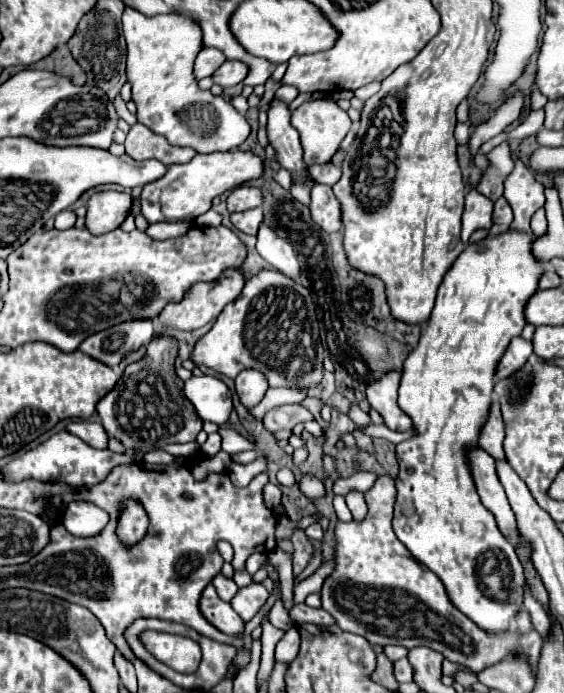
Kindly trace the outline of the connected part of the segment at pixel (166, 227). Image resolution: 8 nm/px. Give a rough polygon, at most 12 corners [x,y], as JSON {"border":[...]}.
{"border":[[157,222],[145,232],[155,240],[183,236],[189,222]]}

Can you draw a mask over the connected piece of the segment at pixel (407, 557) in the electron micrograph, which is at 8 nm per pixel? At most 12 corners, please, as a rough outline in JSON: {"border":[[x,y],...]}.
{"border":[[395,478],[335,522],[321,590],[341,630],[481,672],[535,630],[483,632],[391,528]]}

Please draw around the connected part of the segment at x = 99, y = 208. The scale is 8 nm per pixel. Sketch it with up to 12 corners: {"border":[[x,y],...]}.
{"border":[[127,192],[89,198],[85,224],[93,234],[119,228],[133,198]]}

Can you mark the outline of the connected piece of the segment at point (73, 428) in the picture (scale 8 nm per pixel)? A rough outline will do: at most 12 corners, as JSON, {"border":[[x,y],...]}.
{"border":[[78,419],[67,428],[97,449],[108,447],[99,421]]}

